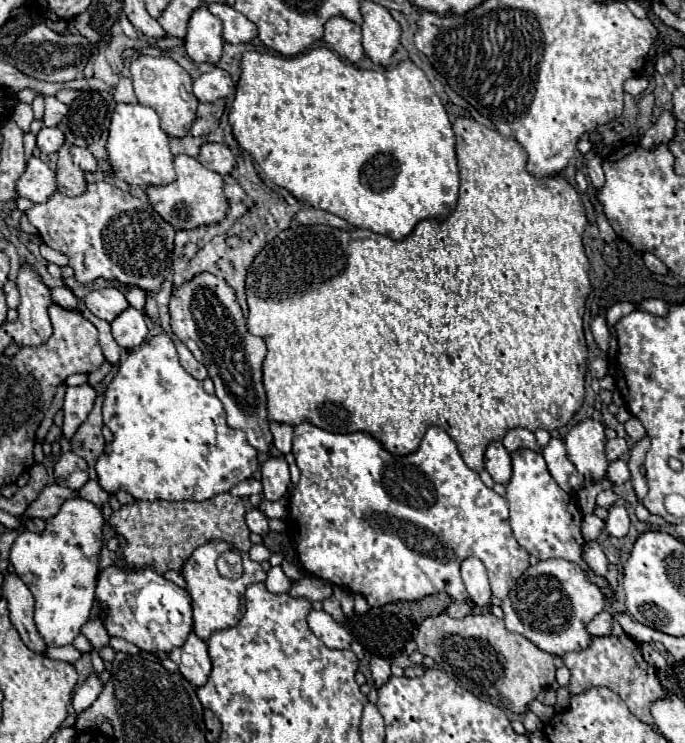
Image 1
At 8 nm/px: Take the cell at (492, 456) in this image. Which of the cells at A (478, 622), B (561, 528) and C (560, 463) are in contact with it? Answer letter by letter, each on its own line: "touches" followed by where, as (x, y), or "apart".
A: apart
B: touches (511, 468)
C: apart

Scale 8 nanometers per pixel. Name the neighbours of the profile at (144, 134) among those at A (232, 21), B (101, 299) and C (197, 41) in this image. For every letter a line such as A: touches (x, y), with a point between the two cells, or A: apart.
A: apart
B: apart
C: apart

